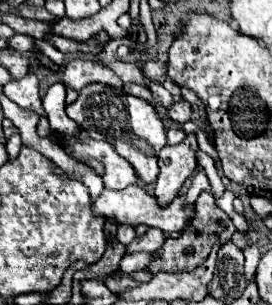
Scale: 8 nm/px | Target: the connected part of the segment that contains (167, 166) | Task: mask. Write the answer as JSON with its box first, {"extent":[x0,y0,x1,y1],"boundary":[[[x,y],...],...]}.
{"extent":[156,133,198,205],"boundary":[[[194,133],[186,135],[182,143],[166,145],[160,151],[160,175],[156,181],[156,199],[160,205],[168,205],[174,197],[178,197],[182,183],[194,173],[194,169],[198,167],[196,151],[198,141]]]}

